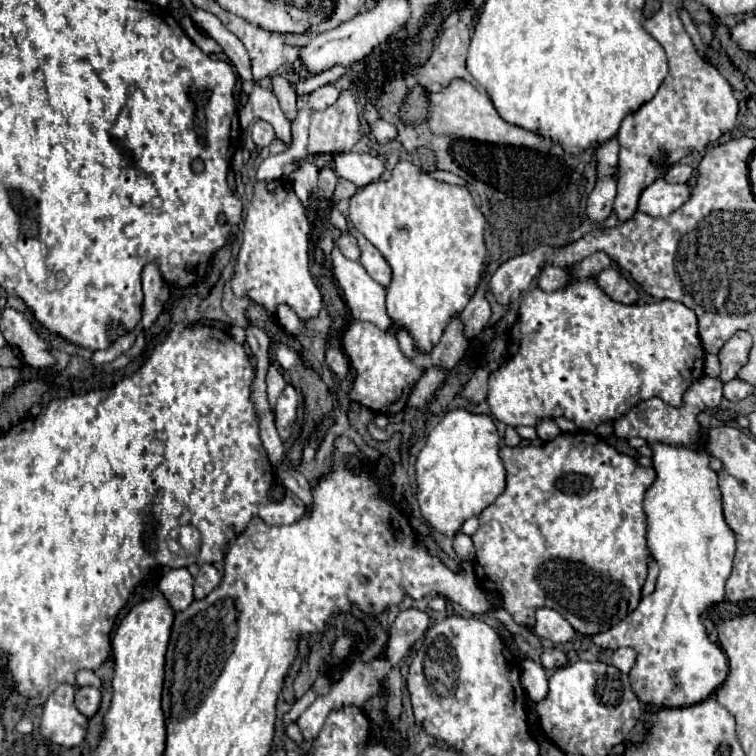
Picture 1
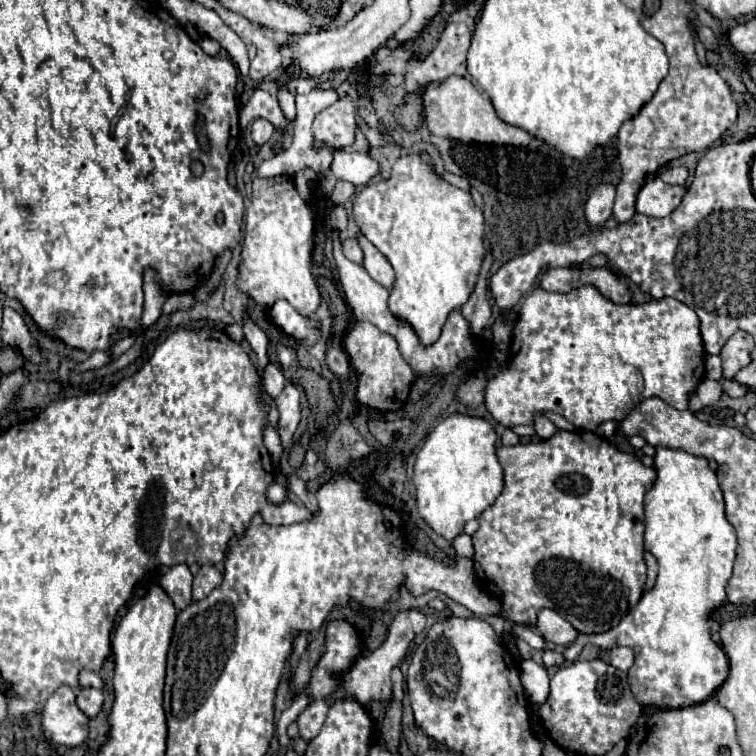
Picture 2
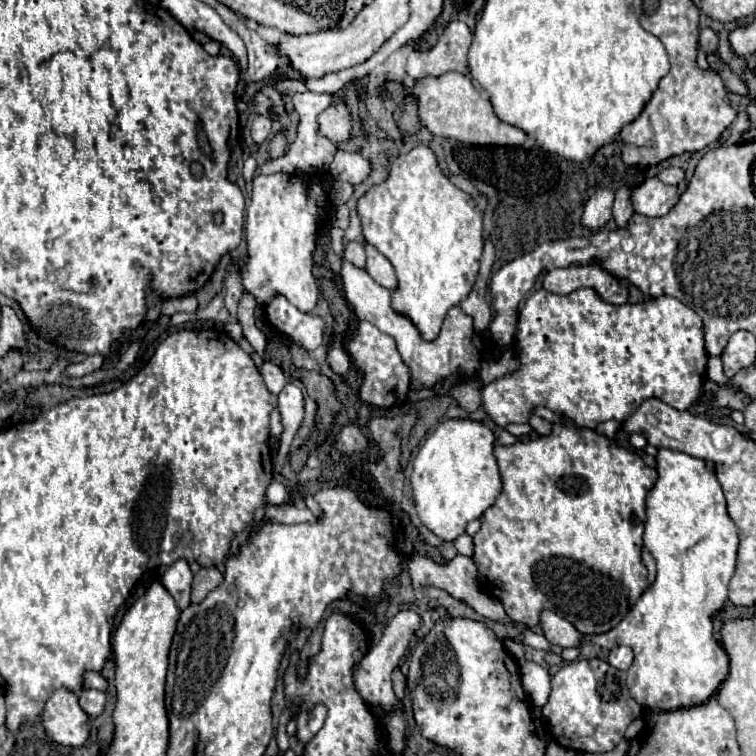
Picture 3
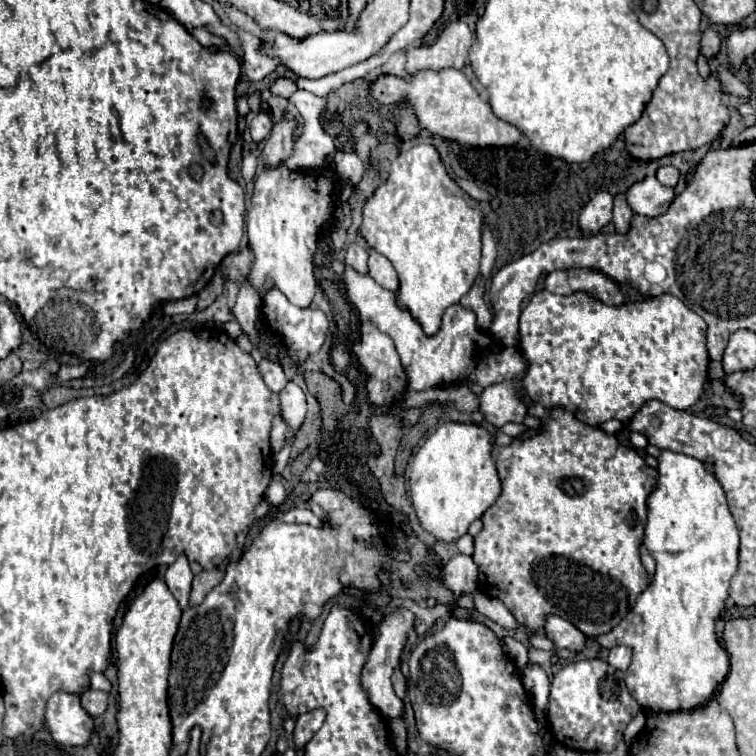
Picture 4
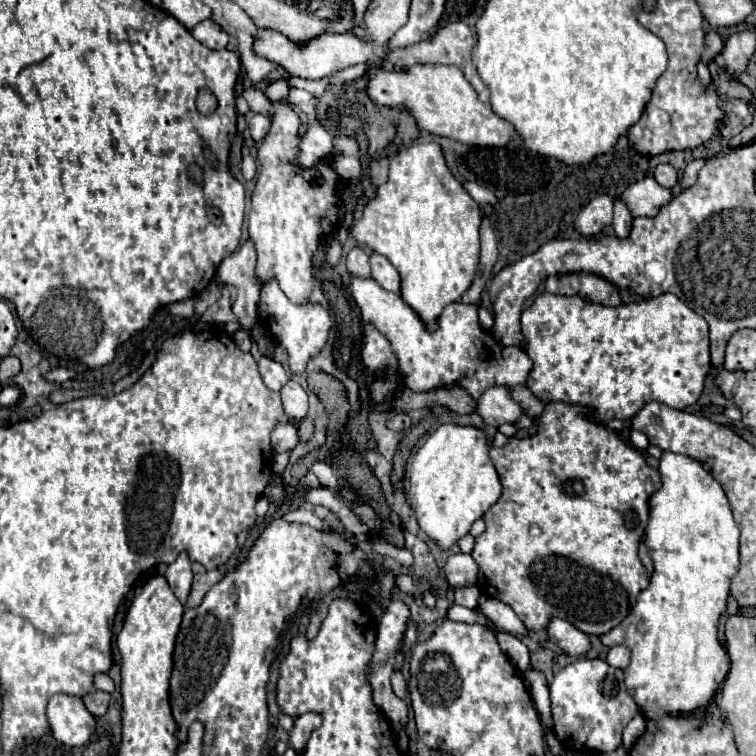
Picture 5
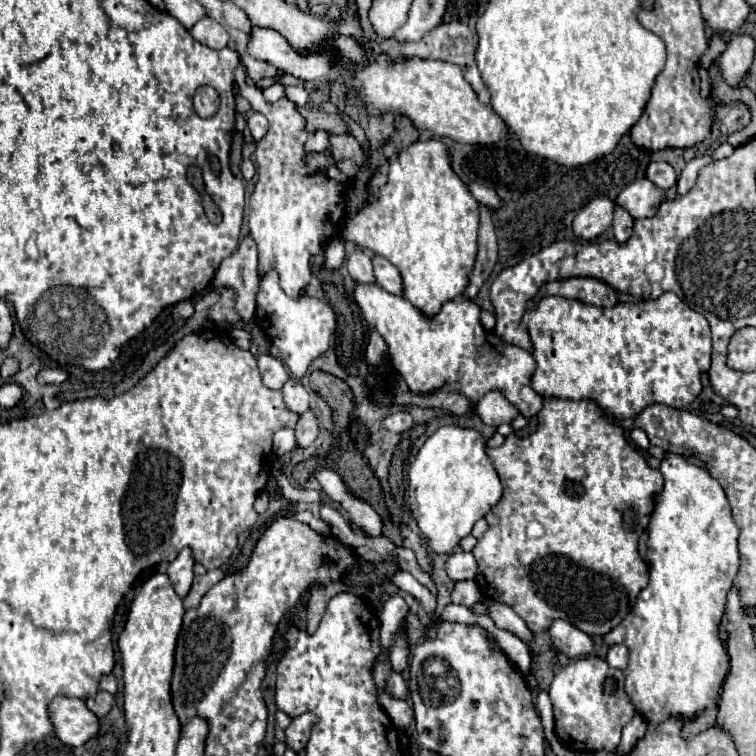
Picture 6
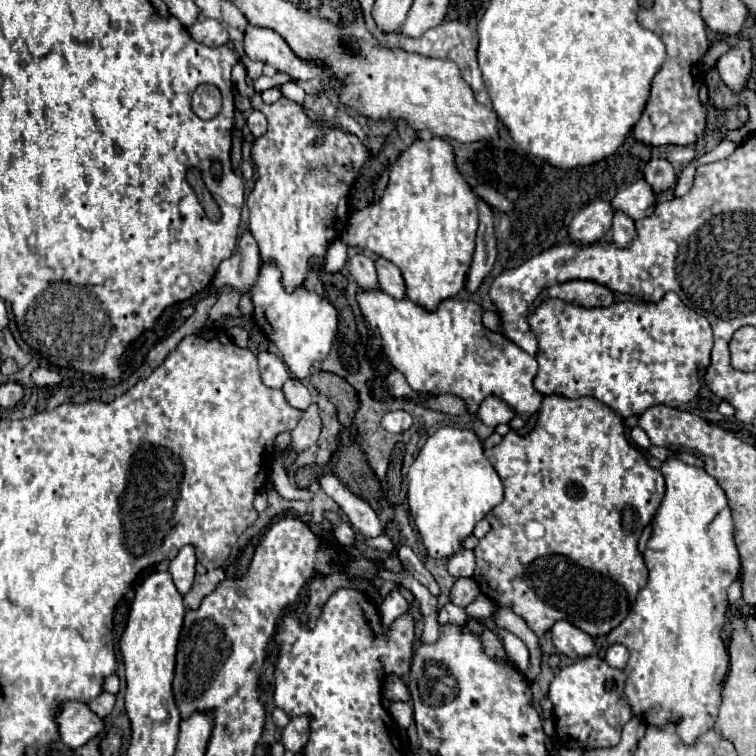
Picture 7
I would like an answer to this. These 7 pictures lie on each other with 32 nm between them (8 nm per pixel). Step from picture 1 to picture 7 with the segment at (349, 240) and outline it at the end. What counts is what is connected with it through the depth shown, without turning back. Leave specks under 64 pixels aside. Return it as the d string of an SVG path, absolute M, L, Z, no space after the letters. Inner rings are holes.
M362 252L352 256L348 262L348 268L354 276L354 280L364 288L364 290L378 290L378 276L376 276L376 268L374 268L374 260L364 256Z

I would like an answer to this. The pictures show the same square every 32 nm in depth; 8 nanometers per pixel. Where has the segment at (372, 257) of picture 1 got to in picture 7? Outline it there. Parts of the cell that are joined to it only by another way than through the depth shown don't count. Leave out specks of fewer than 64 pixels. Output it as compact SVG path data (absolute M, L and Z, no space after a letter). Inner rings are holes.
M378 258L376 260L376 270L378 270L378 280L380 280L380 288L390 294L396 300L406 298L406 284L402 278L402 272L398 266L394 266L392 262Z

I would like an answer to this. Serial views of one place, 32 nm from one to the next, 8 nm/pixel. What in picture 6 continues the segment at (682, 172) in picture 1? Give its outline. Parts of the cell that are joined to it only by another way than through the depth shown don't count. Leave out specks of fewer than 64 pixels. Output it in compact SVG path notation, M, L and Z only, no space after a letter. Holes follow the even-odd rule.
M650 162L646 168L646 178L662 190L676 186L676 180L678 180L674 168L668 162Z

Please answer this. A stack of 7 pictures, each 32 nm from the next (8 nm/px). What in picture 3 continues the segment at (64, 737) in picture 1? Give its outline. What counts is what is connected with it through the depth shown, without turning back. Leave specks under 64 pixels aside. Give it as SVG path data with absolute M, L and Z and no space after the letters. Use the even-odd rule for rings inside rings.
M66 688L56 690L46 702L42 726L62 746L82 746L92 728L90 716L78 704L78 696Z

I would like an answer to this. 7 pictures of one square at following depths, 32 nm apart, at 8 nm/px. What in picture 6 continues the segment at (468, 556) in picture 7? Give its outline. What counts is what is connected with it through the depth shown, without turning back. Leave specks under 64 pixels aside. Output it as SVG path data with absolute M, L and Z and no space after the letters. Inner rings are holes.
M456 552L448 558L446 562L446 572L448 576L458 582L458 580L472 580L476 576L476 560L472 552Z

